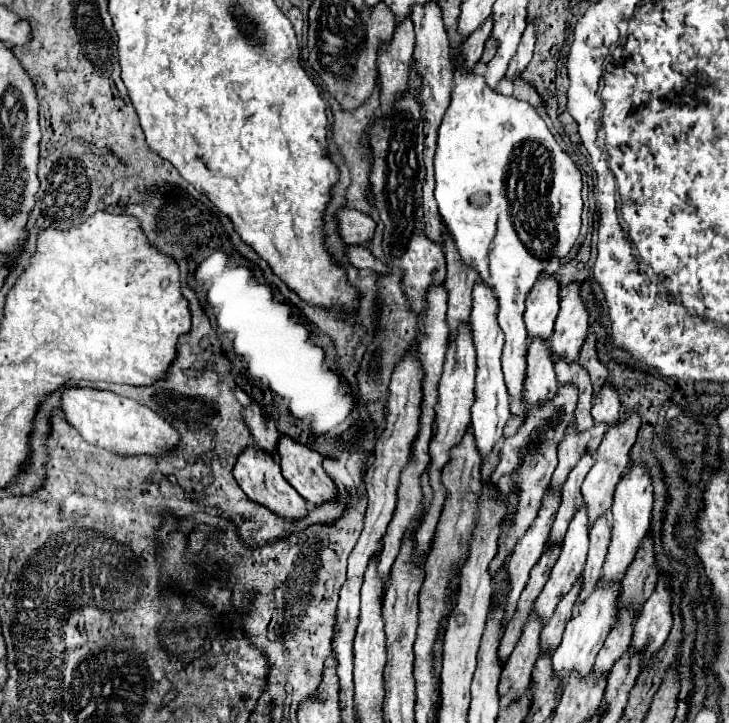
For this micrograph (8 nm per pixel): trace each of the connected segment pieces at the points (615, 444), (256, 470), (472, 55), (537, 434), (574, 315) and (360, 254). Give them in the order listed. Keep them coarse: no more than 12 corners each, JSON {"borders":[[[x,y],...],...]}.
{"borders":[[[641,418],[609,426],[581,492],[589,524],[613,504]],[[245,448],[233,476],[273,514],[295,522],[309,514],[271,454]],[[491,18],[463,42],[463,60],[473,68],[489,36]],[[575,386],[533,406],[503,440],[493,484],[519,486],[491,574],[535,520],[577,406]],[[581,284],[561,292],[549,340],[555,358],[579,358],[589,328]],[[347,246],[355,268],[369,268],[377,274],[391,270],[365,246]]]}

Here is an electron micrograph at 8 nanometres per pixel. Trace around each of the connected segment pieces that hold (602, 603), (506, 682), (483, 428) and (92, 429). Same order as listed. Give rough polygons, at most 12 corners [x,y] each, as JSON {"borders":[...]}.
{"borders":[[[599,578],[553,652],[557,676],[589,674],[621,584]],[[531,610],[503,666],[499,694],[515,700],[531,684],[543,618]],[[473,286],[477,348],[471,426],[481,456],[511,418],[495,294]],[[93,388],[63,392],[67,422],[119,456],[171,454],[179,432],[151,408]]]}

